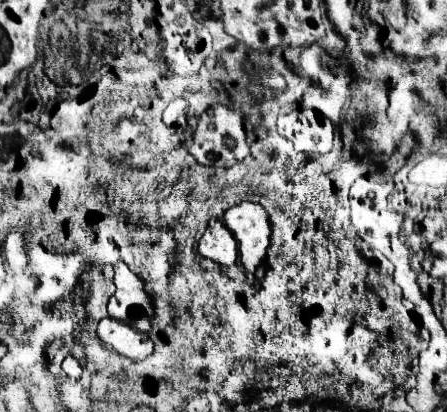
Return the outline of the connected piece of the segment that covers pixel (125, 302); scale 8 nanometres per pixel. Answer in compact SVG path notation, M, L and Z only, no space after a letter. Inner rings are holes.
M122 260L114 264L116 294L108 302L108 314L124 314L138 330L152 330L154 296L146 290L146 282Z

